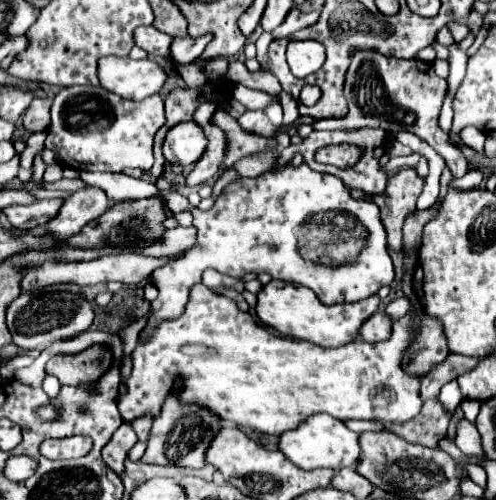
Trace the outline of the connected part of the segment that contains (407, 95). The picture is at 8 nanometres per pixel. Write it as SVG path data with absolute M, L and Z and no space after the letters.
M358 49L346 71L344 97L348 101L348 115L340 119L336 129L360 129L360 127L380 127L390 133L410 131L420 139L428 141L440 155L446 159L452 177L458 179L468 171L468 161L462 151L454 149L448 141L448 133L444 133L438 125L440 107L444 95L448 91L446 79L440 79L434 73L432 63L424 63L420 59L410 59L410 81L378 81L378 53L372 49Z

